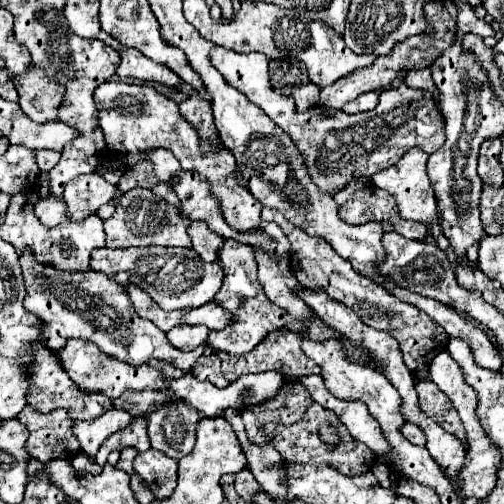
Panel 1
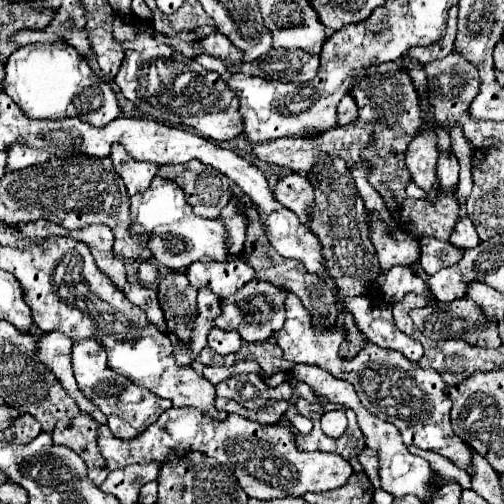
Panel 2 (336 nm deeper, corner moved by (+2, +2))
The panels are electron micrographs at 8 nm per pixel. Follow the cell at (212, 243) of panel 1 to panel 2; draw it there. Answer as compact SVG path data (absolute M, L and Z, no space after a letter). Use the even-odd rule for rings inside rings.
M232 198L228 202L228 206L222 210L220 220L226 224L228 234L230 234L230 240L228 240L230 242L230 254L240 256L240 252L244 250L248 216L240 216L240 212L236 212L236 198Z

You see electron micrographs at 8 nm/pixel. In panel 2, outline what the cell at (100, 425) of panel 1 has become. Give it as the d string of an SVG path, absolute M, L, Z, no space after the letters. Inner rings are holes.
M170 408L160 414L160 418L146 428L144 434L136 436L134 440L120 440L114 438L108 426L98 428L98 446L102 450L102 456L108 462L110 470L120 470L130 464L164 464L168 460L168 454L174 452L178 458L182 458L188 452L202 452L206 456L218 458L222 464L232 468L236 480L244 488L244 492L250 498L260 498L260 500L274 500L274 498L286 498L286 496L304 496L306 492L326 492L334 490L346 484L346 480L352 474L352 466L348 460L338 456L336 452L306 452L296 448L292 440L292 430L286 424L260 424L236 414L228 414L226 420L212 420L210 416L204 416L204 412L198 412L196 408Z

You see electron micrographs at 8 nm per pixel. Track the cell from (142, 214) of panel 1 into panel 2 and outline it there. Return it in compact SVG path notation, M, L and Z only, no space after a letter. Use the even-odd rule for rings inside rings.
M162 176L152 180L152 186L144 192L132 196L132 232L134 234L152 234L154 238L148 242L148 248L154 254L154 260L170 270L188 268L192 262L208 256L212 260L224 262L228 260L228 232L222 220L206 220L198 218L188 204L184 190Z

